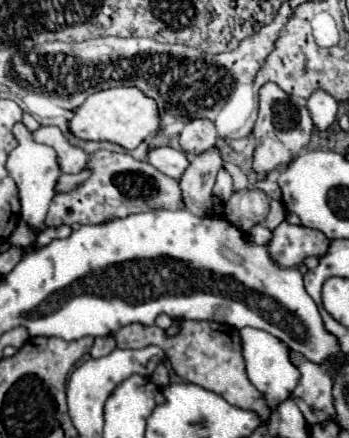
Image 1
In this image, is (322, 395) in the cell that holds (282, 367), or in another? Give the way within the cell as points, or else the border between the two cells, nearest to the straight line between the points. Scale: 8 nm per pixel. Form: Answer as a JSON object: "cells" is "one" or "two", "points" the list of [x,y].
{"cells":"two","points":[[291,351],[290,358],[292,359],[292,362],[300,369],[301,372],[300,383],[296,386],[294,393],[291,395],[291,399]]}

